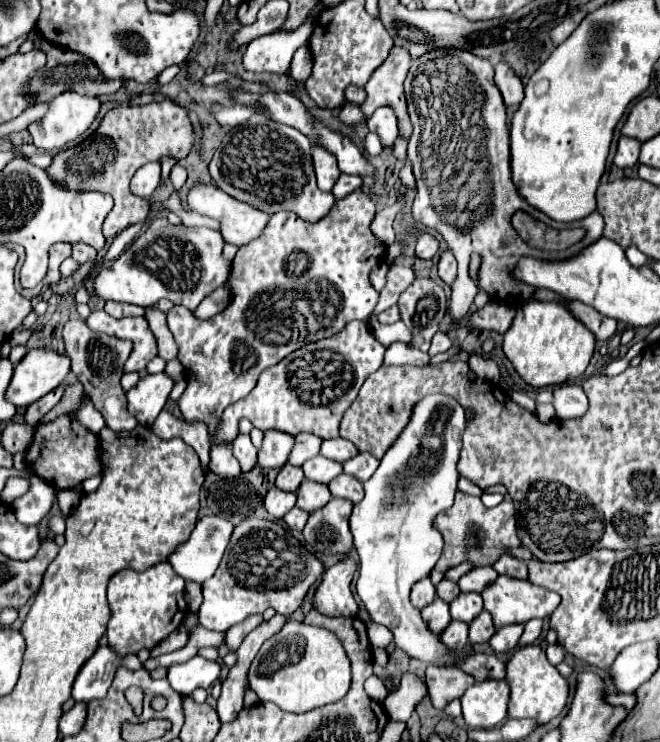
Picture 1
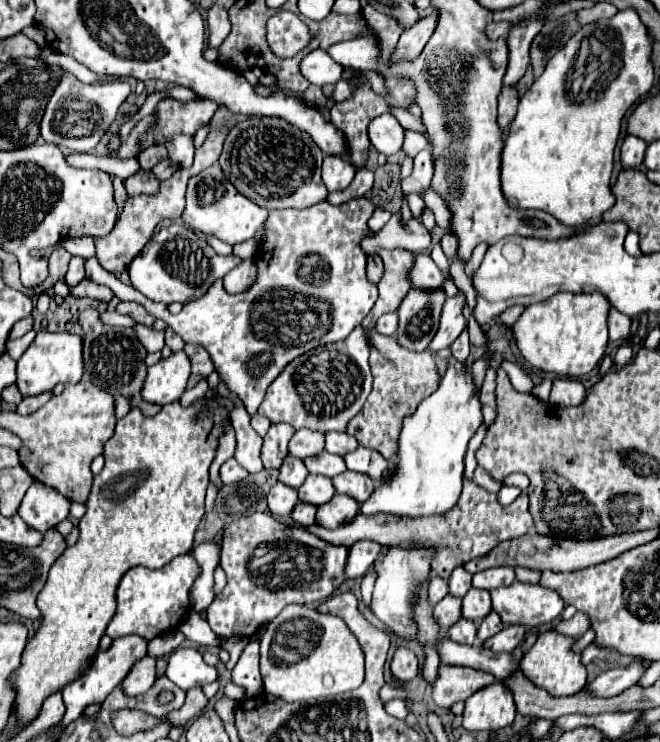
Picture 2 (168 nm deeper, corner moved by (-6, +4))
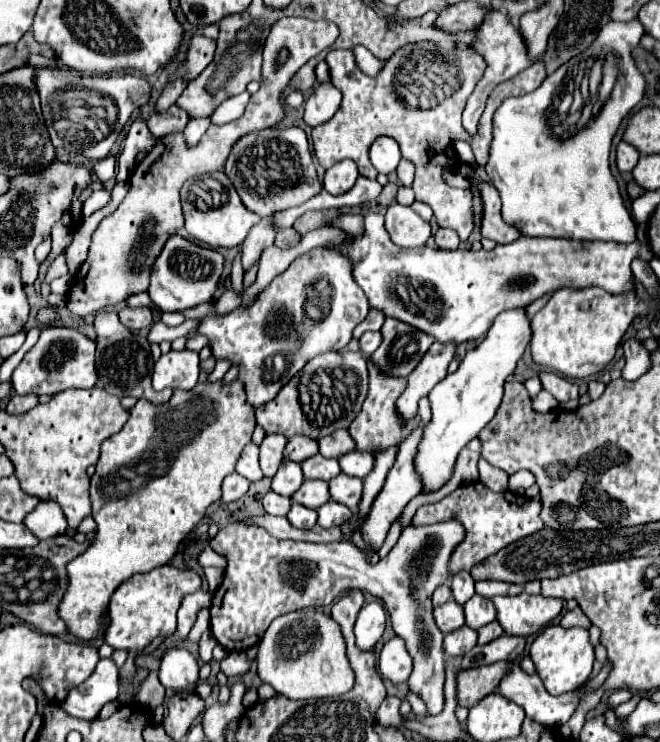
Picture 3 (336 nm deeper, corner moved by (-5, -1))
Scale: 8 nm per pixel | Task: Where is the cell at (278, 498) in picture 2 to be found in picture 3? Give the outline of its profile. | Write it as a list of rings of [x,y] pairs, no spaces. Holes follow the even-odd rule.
[[[267,492],[265,498],[263,498],[263,506],[265,506],[267,514],[273,514],[273,516],[287,516],[289,506],[291,506],[291,498],[281,496],[281,494],[275,494],[275,492]]]

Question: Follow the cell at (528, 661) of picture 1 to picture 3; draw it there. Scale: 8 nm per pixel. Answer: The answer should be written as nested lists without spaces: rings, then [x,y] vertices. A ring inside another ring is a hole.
[[[559,624],[547,626],[533,642],[529,656],[535,664],[535,670],[539,678],[543,680],[543,686],[549,694],[563,694],[567,690],[575,690],[581,686],[589,676],[595,662],[593,646],[589,642],[589,630],[585,628],[561,628]]]

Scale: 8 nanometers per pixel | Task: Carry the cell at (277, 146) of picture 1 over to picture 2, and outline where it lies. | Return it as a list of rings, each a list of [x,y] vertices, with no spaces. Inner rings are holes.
[[[252,117],[240,121],[226,137],[220,167],[228,181],[250,201],[272,209],[304,209],[324,201],[328,191],[320,179],[324,153],[306,131],[278,117]]]

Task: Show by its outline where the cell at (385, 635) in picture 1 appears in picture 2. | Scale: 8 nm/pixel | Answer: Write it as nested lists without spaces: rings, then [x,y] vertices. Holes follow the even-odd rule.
[[[398,647],[394,657],[392,657],[390,669],[392,669],[392,675],[396,679],[410,681],[410,679],[414,679],[418,675],[420,661],[418,661],[418,657],[408,647]]]

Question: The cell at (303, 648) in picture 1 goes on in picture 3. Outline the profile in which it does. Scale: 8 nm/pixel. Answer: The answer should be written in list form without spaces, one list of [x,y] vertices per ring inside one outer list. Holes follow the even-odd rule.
[[[315,608],[289,612],[275,618],[257,646],[255,660],[259,678],[289,700],[341,696],[349,692],[355,682],[341,628],[331,616],[317,612]]]

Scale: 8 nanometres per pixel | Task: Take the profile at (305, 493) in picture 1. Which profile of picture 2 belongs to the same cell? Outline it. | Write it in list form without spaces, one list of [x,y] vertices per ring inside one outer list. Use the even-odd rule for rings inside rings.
[[[308,475],[304,485],[300,485],[298,489],[298,497],[300,501],[306,501],[306,503],[312,503],[312,505],[324,505],[326,501],[332,499],[334,495],[334,487],[332,487],[332,481],[322,477],[322,475]]]

